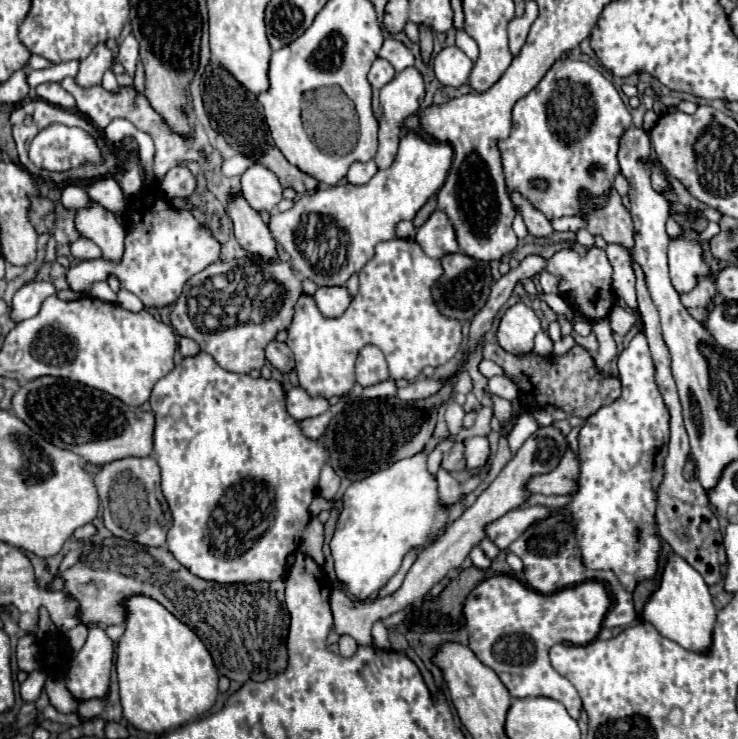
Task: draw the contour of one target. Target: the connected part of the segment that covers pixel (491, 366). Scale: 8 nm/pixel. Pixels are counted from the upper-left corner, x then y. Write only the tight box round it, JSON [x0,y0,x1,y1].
[478,360,502,378]

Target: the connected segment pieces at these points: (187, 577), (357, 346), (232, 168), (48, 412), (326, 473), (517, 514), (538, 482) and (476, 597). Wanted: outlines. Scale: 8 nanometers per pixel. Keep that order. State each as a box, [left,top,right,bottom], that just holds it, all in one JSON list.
[[56,536,290,680],[286,238,462,398],[222,155,252,177],[12,376,152,466],[318,463,341,500],[486,506,550,550],[528,448,580,496],[464,574,612,720]]

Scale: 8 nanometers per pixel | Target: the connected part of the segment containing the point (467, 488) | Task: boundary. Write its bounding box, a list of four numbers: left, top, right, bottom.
[436,468,478,506]

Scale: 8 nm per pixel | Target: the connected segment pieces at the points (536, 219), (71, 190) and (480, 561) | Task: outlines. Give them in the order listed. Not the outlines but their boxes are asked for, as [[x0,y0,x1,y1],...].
[[510,192,556,238],[62,184,90,210],[470,548,490,570]]

